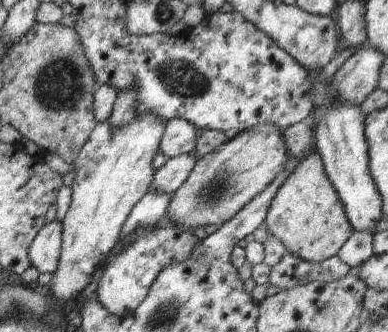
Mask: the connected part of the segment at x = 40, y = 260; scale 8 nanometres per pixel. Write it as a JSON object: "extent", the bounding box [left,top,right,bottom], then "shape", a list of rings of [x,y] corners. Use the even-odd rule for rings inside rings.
{"extent":[28,223,62,273],"shape":[[[46,223],[35,236],[28,249],[30,262],[39,273],[53,273],[58,266],[62,250],[62,223]]]}

